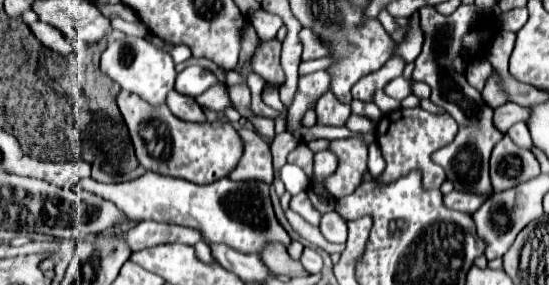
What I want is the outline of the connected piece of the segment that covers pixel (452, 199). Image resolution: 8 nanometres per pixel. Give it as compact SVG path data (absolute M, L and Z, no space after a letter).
M451 191L449 195L443 197L445 207L447 209L455 209L455 211L463 211L463 213L475 213L477 207L485 201L483 195L475 195L475 193L463 193L463 191Z

